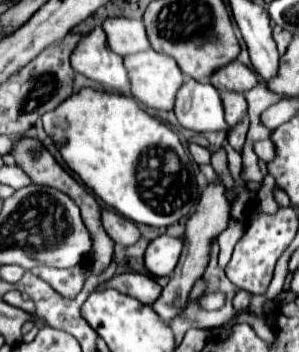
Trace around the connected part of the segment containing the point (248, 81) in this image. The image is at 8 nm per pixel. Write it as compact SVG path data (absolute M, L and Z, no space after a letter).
M235 60L235 62L229 62L227 66L223 66L221 70L217 70L211 78L211 84L219 92L227 92L227 90L233 92L235 90L235 92L245 94L259 84L259 78L251 68L247 68L239 60Z

